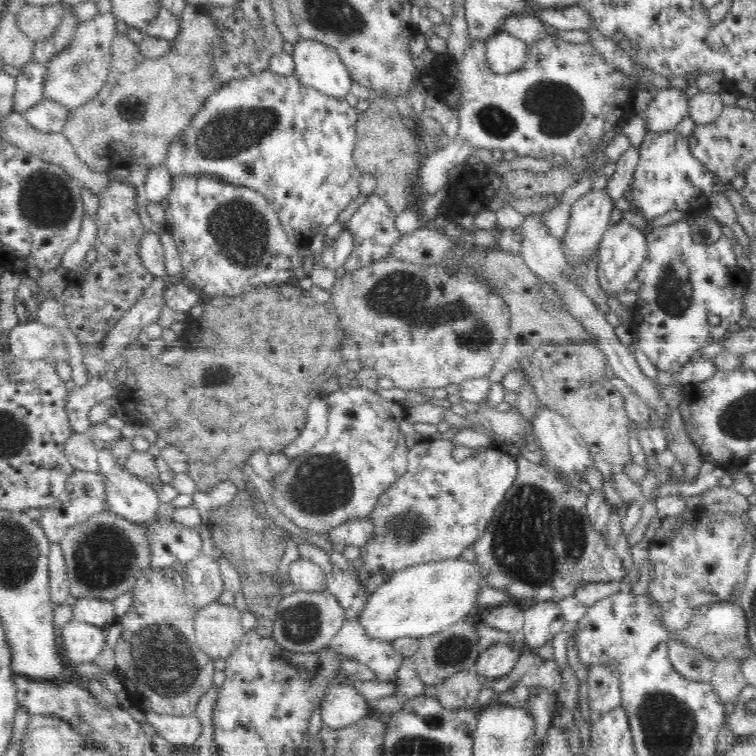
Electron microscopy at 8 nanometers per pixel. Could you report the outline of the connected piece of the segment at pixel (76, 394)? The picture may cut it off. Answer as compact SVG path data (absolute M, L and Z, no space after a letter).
M104 376L90 377L86 385L76 386L68 392L66 398L66 417L71 429L75 432L88 432L90 428L90 409L98 402L118 396L120 389L116 389Z

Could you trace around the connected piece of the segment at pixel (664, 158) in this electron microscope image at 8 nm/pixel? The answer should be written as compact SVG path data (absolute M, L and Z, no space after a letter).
M676 128L663 133L647 131L639 151L640 158L629 187L629 211L642 216L647 225L650 220L660 218L670 210L686 212L694 204L702 206L712 196L716 176L691 155L687 137Z

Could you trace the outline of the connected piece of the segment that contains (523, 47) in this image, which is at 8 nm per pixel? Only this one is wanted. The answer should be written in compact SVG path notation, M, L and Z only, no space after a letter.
M501 31L486 42L486 63L494 73L514 72L528 60L529 46L512 34Z

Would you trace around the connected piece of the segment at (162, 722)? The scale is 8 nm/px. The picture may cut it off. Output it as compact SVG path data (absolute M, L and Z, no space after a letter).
M145 712L146 722L154 728L156 735L174 746L192 746L202 734L202 725L195 715L169 716L166 713Z

